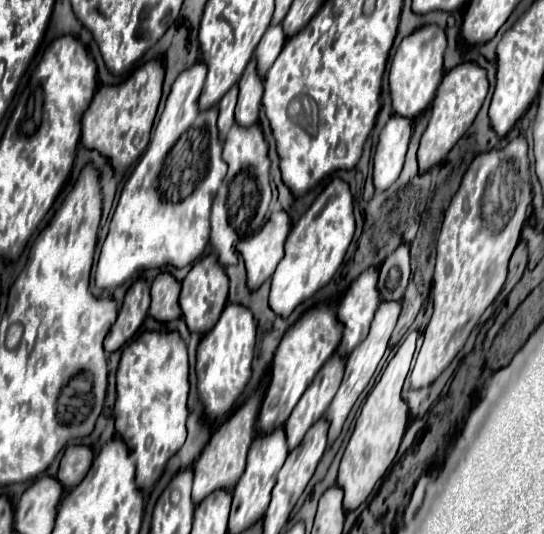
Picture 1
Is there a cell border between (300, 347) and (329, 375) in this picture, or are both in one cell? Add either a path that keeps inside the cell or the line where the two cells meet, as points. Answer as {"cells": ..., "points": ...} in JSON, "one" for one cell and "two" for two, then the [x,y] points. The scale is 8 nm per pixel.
{"cells":"two","points":[[283,427],[288,421],[290,414],[294,411],[296,404],[298,404],[304,392],[308,389],[308,386],[314,381],[320,368],[336,353]]}

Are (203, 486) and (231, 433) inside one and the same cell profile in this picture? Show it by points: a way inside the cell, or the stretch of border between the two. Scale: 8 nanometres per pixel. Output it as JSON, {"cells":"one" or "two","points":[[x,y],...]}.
{"cells":"one","points":[[210,486]]}

